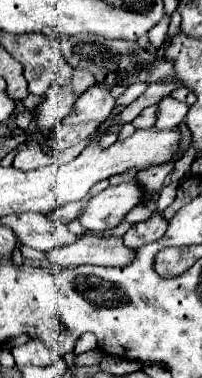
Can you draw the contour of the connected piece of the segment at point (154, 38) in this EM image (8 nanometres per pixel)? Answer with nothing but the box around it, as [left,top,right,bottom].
[147,16,169,48]

